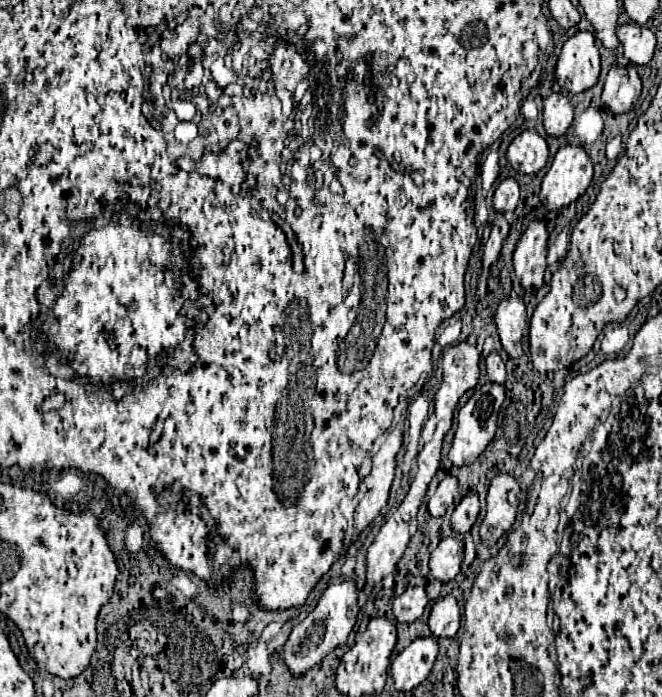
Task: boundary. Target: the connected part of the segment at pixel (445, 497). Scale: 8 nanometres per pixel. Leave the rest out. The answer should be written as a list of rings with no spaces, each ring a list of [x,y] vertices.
[[[445,476],[445,478],[439,482],[435,494],[429,498],[429,504],[427,504],[427,506],[429,506],[429,514],[431,514],[433,518],[443,516],[443,514],[447,512],[447,508],[453,504],[455,494],[457,494],[457,478]]]

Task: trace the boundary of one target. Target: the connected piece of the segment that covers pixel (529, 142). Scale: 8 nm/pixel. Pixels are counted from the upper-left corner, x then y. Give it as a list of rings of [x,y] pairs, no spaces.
[[[535,130],[521,132],[507,148],[509,164],[523,174],[539,172],[541,168],[545,168],[547,158],[549,158],[547,142]]]

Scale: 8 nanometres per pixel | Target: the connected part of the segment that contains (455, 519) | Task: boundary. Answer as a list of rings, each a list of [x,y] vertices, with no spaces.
[[[467,494],[451,516],[451,528],[459,534],[467,534],[475,524],[477,514],[479,514],[479,498],[477,494]]]

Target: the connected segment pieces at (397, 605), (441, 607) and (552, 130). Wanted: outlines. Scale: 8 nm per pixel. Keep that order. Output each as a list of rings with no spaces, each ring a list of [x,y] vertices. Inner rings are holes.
[[[413,586],[413,588],[407,588],[401,596],[395,598],[395,602],[391,606],[391,612],[393,612],[397,622],[411,624],[411,622],[415,622],[423,614],[427,602],[429,600],[427,600],[425,588]]]
[[[451,594],[439,598],[431,606],[429,628],[435,638],[453,638],[459,630],[459,622],[461,622],[461,610]]]
[[[551,94],[543,102],[543,126],[549,136],[563,136],[573,122],[573,106],[563,94]]]

